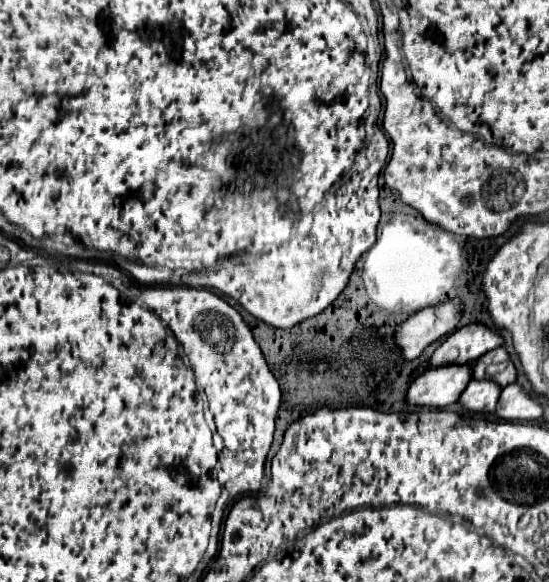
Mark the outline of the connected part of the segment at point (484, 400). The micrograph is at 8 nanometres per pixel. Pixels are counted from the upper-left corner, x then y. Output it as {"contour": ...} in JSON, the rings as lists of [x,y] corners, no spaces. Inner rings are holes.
{"contour":[[[473,379],[461,395],[461,405],[475,413],[493,413],[499,401],[501,387],[495,381],[477,381]]]}

